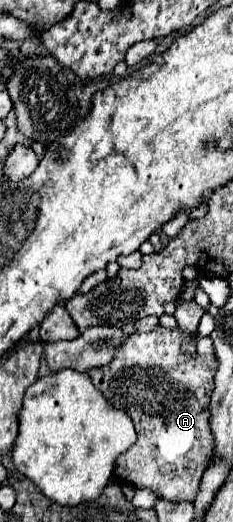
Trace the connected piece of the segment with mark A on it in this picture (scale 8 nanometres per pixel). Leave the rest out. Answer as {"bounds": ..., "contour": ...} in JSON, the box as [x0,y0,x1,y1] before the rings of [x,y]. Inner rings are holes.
{"bounds":[87,327,217,501],"contour":[[[157,327],[149,333],[131,333],[109,365],[87,371],[107,401],[127,411],[135,423],[135,445],[115,461],[115,477],[121,483],[147,487],[169,501],[195,499],[201,475],[213,455],[209,397],[215,369],[217,361],[209,337],[199,337],[197,333],[187,337],[179,327]],[[185,339],[195,341],[195,355],[181,351]]]}

